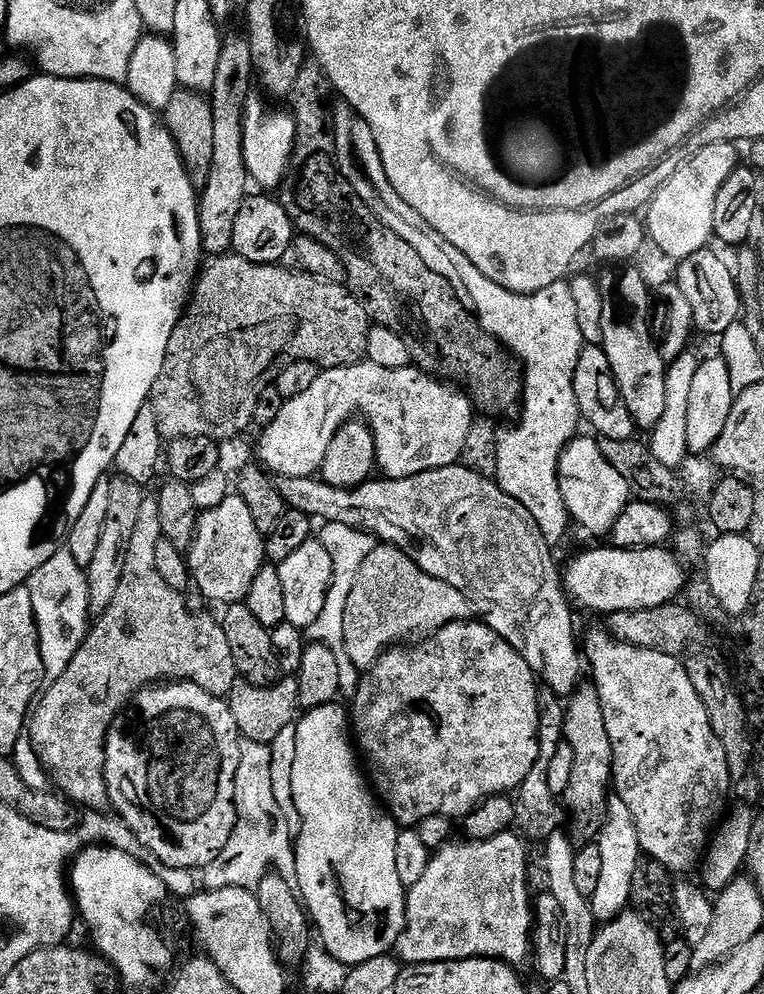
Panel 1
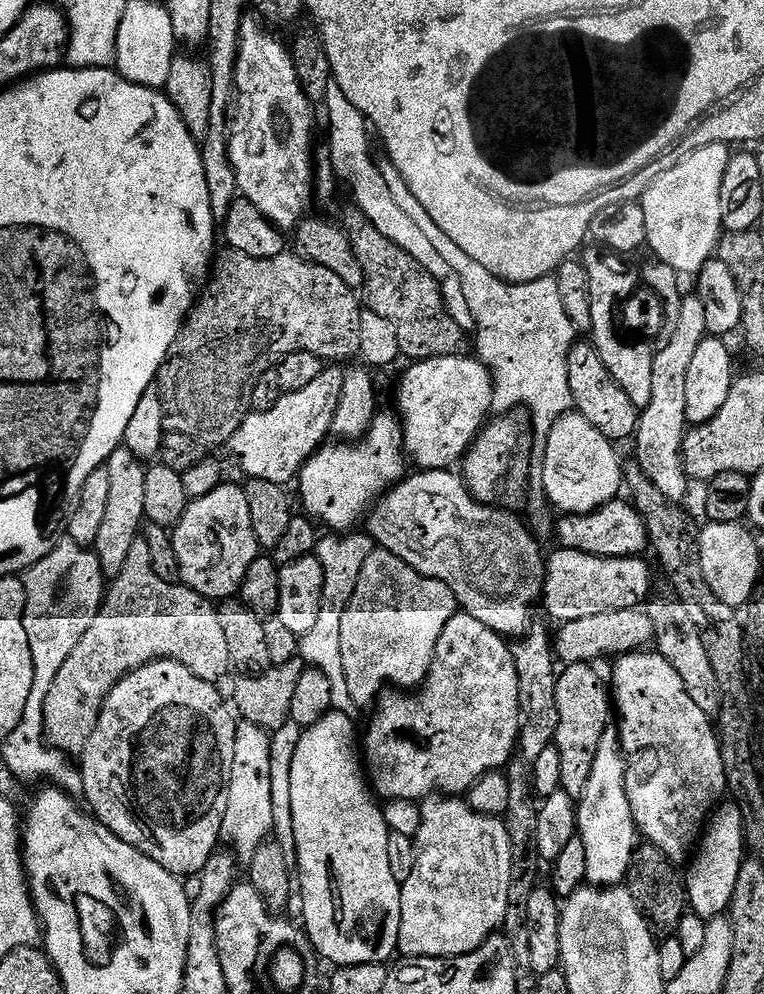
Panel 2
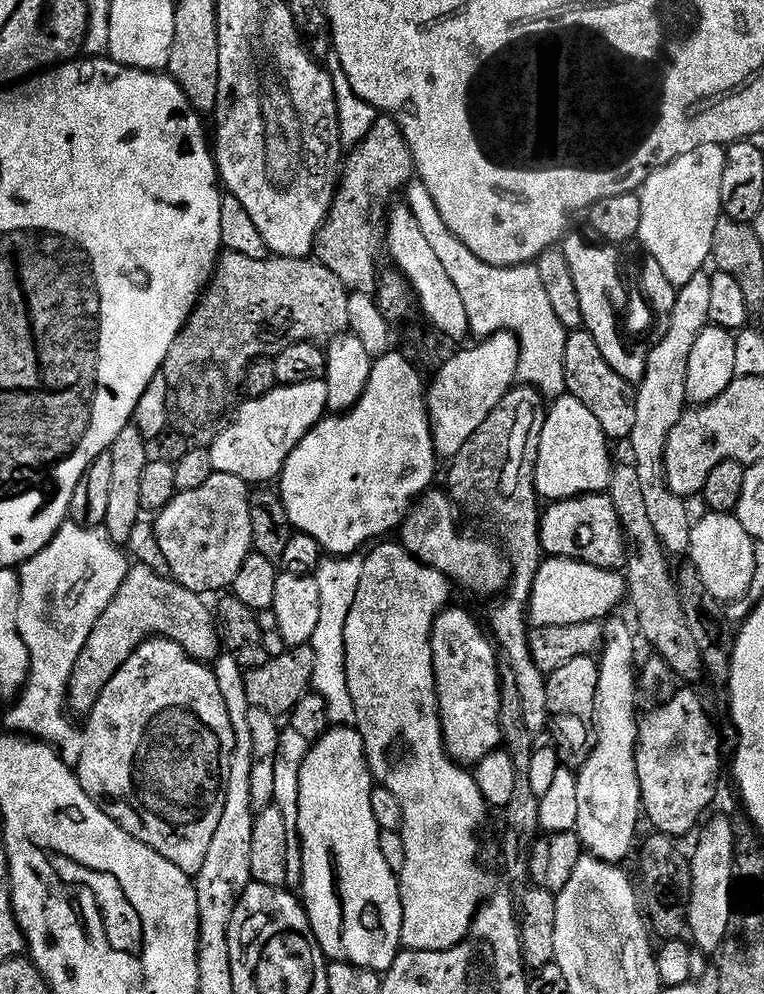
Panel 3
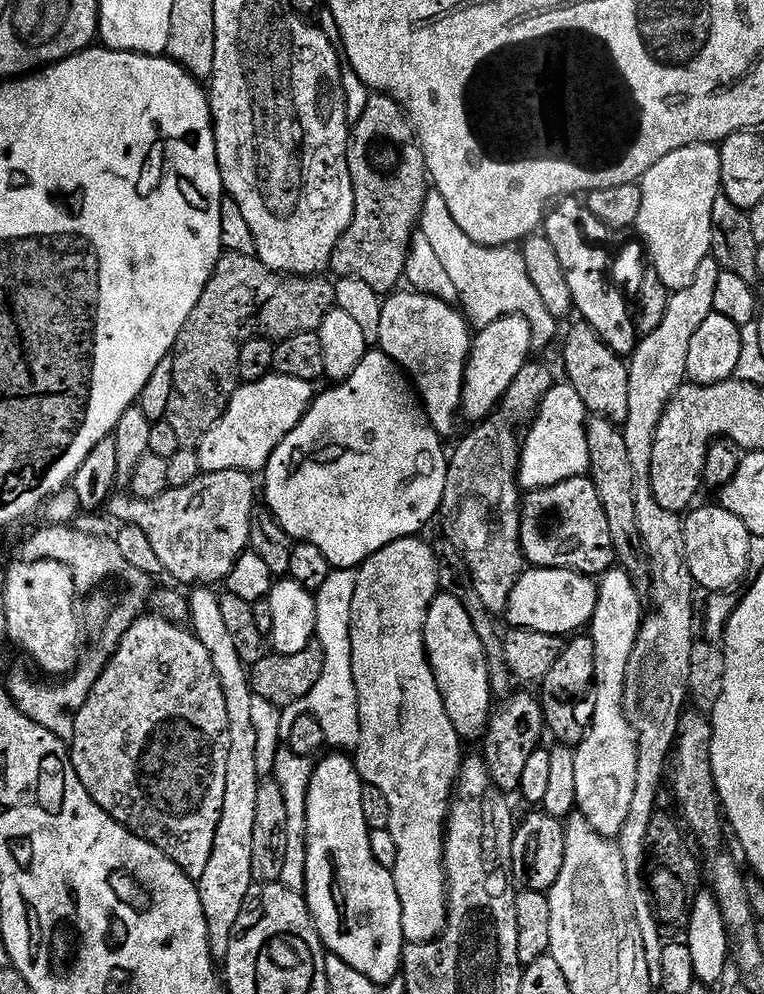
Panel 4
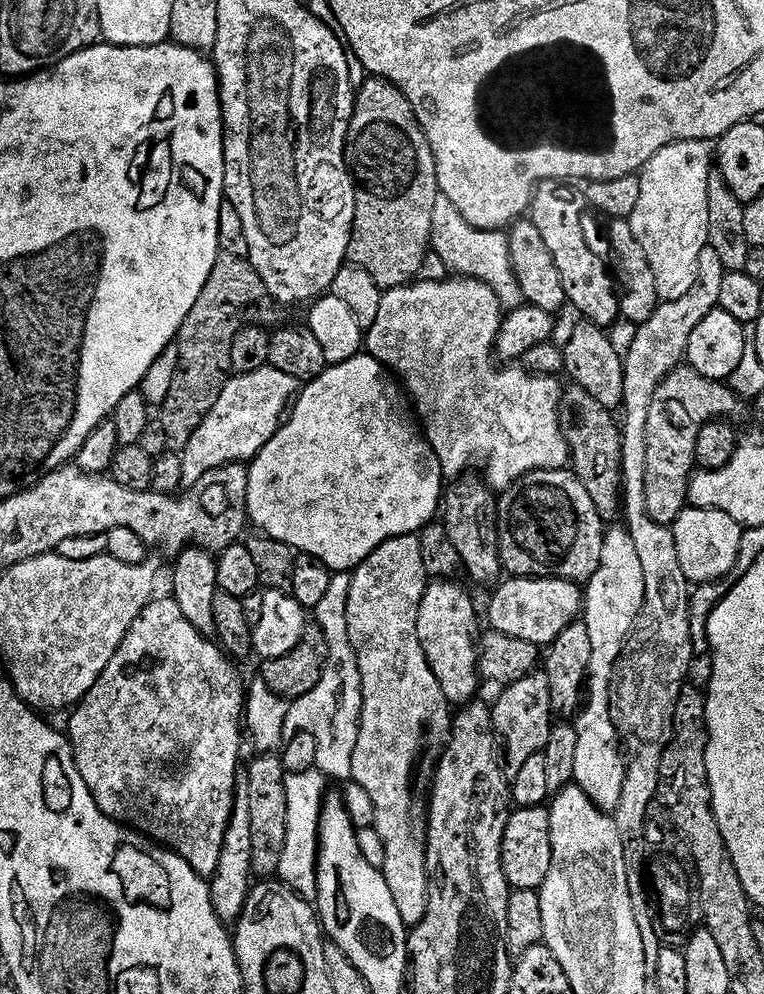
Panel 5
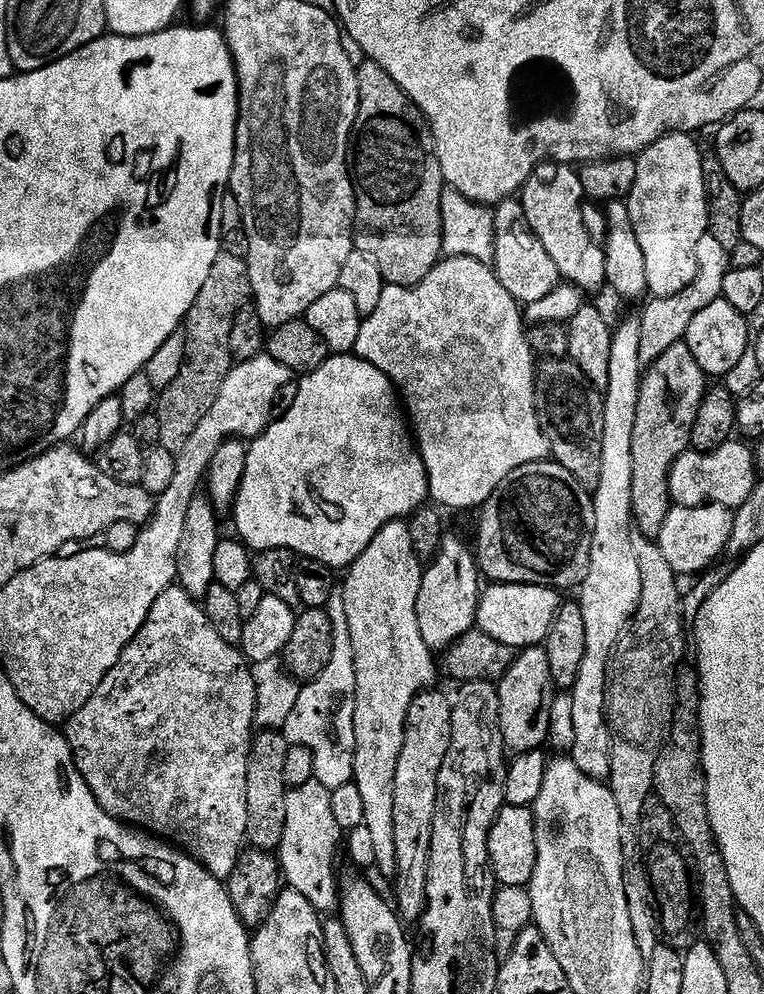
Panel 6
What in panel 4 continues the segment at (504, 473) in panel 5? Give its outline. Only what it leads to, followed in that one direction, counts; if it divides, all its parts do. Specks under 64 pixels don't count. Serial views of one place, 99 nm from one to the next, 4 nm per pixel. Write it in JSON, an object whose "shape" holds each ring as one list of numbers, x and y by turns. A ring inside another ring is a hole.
{"shape":[[413,290,389,295,382,306,382,326,378,326,379,351,386,353,412,381,428,421,442,438,456,428,461,415,463,374,472,353,473,329,459,307],[567,382,553,383,546,398,540,403,539,410,534,414,528,437,523,437,522,440,518,469,521,489,545,488,570,478,588,476,590,450,586,434,589,419,590,413,582,398,578,398,578,390,574,390,574,386]]}

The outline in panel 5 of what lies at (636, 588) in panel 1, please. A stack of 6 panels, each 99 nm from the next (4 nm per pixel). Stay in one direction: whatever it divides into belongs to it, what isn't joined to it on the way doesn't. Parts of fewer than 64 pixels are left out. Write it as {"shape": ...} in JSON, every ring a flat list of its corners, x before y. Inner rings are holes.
{"shape":[[556,576,508,578,496,590,488,604,491,631,523,638,537,646,553,644,558,634,562,634,562,630,566,630,566,626,573,624,581,615,584,607,581,585,574,580,559,580]]}

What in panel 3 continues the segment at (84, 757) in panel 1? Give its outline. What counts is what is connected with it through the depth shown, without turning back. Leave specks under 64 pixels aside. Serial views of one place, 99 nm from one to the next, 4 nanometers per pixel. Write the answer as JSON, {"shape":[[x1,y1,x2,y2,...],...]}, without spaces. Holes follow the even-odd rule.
{"shape":[[133,563,118,594,114,594,114,602,110,602,102,618,98,618,94,630,90,630,90,638,86,640,82,654,78,656,74,674,70,674,68,683,67,707,73,713,76,711,80,718,87,717,98,702,106,682,118,674,126,658,130,658,138,646,153,638,178,642,178,646,182,646,182,650,186,650,186,654,195,660,215,661,222,652,222,636,218,631,217,617,213,609,211,612,204,605,204,600,201,593,186,590,168,576,159,576,154,574,154,570]]}

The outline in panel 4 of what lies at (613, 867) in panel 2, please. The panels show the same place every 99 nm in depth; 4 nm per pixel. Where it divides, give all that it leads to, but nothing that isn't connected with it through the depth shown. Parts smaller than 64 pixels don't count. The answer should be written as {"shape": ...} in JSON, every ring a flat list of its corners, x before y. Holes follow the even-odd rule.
{"shape":[[619,566,609,568,599,577,598,602,590,625,596,655,596,705,592,708,592,725,587,725,584,741,574,748,576,808,598,834,609,838,619,837,622,826,626,826,638,774,636,735,624,713,624,678,630,654,634,654,634,642,640,633,640,596,628,573]]}

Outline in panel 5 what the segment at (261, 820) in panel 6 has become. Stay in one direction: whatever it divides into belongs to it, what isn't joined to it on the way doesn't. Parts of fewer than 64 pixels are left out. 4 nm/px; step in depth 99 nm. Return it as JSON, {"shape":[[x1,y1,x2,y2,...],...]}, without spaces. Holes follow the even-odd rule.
{"shape":[[256,754,248,764,246,783,250,790,250,826,252,839,252,871,257,877,272,878,278,873,278,862,282,862,282,849,286,847,286,786,284,785,284,763,276,754]]}

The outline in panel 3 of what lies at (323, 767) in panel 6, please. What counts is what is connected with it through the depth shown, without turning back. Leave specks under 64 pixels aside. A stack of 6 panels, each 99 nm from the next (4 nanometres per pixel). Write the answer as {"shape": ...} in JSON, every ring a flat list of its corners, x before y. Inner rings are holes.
{"shape":[[328,556,321,559,315,572,318,582,318,627,310,641,314,650,314,674,312,688,315,695,326,702,328,719,336,726,352,726,356,723,354,702,350,702,350,686,346,686,346,618,350,618,350,606,354,606,354,597,358,594,358,585,362,582,364,556]]}

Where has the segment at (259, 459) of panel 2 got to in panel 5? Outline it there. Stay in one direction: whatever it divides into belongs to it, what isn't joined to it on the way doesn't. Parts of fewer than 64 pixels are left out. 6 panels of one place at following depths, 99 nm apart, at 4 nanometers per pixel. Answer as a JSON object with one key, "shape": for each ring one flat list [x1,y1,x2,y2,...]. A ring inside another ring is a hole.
{"shape":[[270,366,229,378,222,394,218,394,218,402,214,402,214,410,206,414,202,426,194,430,190,442,180,452,183,487,194,487,210,470,255,460,266,442,274,438,297,392,298,382,290,374]]}

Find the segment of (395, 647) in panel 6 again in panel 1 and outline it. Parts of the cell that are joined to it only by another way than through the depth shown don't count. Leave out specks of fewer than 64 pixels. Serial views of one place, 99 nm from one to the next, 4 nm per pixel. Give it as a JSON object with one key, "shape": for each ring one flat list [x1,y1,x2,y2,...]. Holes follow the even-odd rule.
{"shape":[[380,542,370,558,362,562,354,590,350,590,350,598,346,598,344,649,358,670,367,670,378,662,385,650,411,641,408,640,411,636,427,638,442,630,442,626,456,620,469,621,473,616,472,603,462,590,454,590,454,586,426,574,407,552],[509,830,498,834,494,838,486,838,485,840,469,840,464,838,461,839,461,844,447,842,431,853,426,874,422,874,422,882,414,882,414,886,407,889,406,892,408,898,408,905,406,906,406,926,404,927,403,934,398,938,394,949,395,955,399,957,405,965,437,964,443,960,474,960,483,958,486,960,502,960,506,964,520,966,520,963,522,963,527,956,529,959,534,904,530,896,528,900,528,856,524,853,525,841,521,839,519,835,516,837,514,833,516,832]]}

